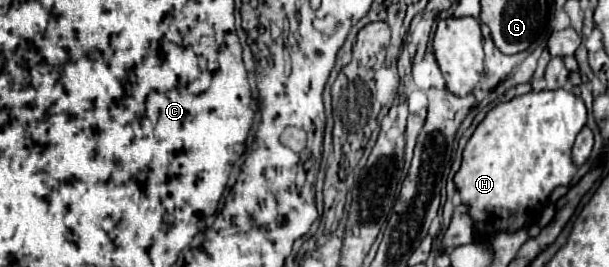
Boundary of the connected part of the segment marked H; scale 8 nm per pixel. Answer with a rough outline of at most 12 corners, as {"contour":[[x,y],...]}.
{"contour":[[564,88],[498,104],[454,176],[476,240],[538,220],[578,170]]}

